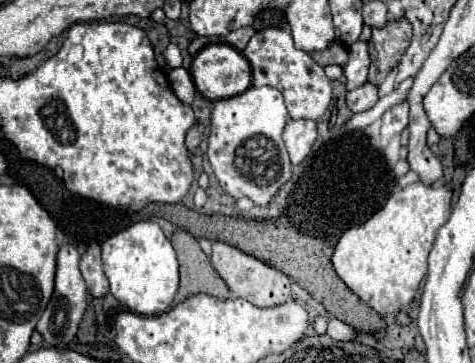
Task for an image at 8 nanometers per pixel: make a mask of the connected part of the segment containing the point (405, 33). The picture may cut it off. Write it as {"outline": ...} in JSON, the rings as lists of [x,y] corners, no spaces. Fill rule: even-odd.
{"outline":[[[402,16],[400,20],[390,20],[384,28],[372,28],[370,38],[370,76],[368,82],[380,86],[386,74],[396,62],[400,62],[412,40],[412,24]]]}

